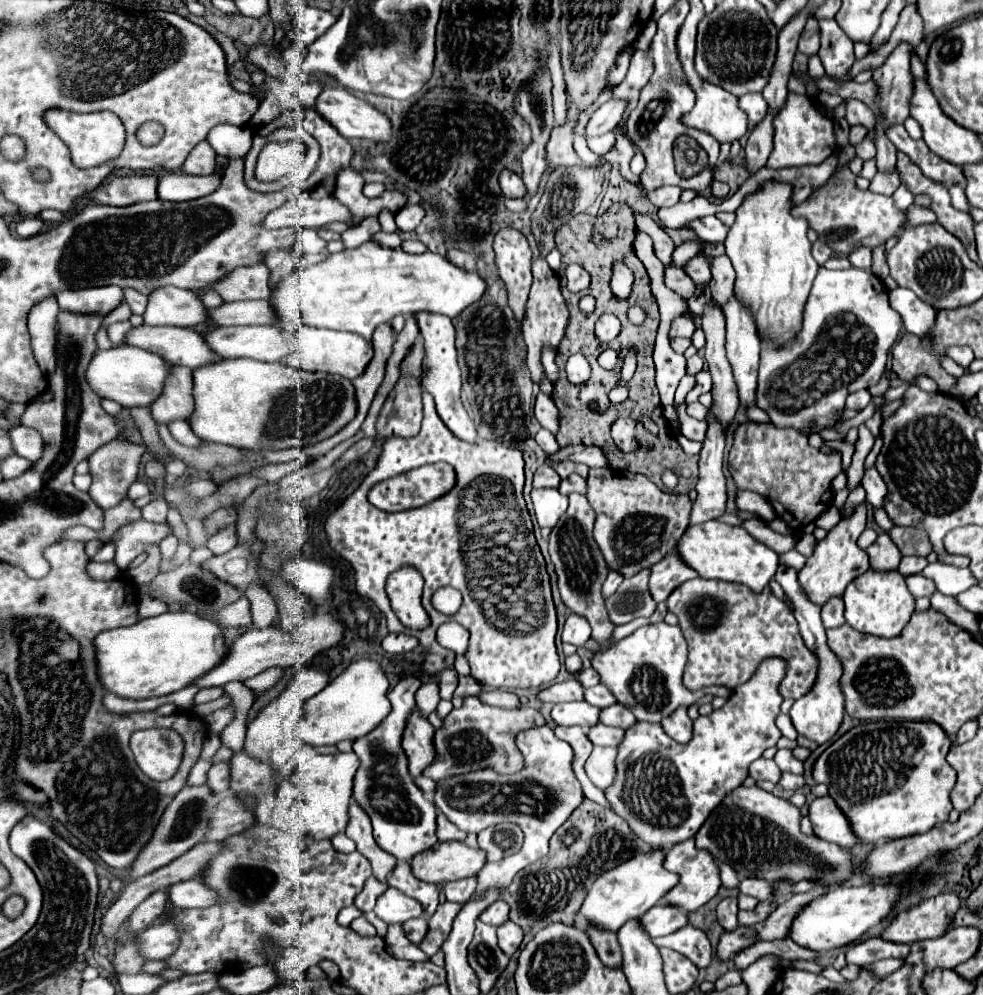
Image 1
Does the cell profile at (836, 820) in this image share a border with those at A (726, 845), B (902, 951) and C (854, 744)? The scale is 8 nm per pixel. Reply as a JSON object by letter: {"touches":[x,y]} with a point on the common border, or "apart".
{"A":{"touches":[830,841]},"B":"apart","C":{"touches":[845,815]}}

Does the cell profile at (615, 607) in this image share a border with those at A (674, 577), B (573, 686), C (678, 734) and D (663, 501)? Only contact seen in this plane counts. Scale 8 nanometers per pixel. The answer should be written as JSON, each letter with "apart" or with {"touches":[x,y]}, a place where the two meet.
{"A":{"touches":[648,587]},"B":"apart","C":"apart","D":{"touches":[637,571]}}

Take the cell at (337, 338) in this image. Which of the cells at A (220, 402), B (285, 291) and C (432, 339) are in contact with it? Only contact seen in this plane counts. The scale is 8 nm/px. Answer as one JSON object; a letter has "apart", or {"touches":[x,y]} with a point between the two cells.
{"A":{"touches":[317,371]},"B":{"touches":[332,329]},"C":"apart"}

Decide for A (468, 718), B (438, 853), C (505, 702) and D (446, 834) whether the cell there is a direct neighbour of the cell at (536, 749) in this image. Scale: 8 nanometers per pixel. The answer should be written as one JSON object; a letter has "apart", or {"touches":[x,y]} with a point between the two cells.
{"A":{"touches":[492,768]},"B":{"touches":[482,867]},"C":"apart","D":{"touches":[452,821]}}

